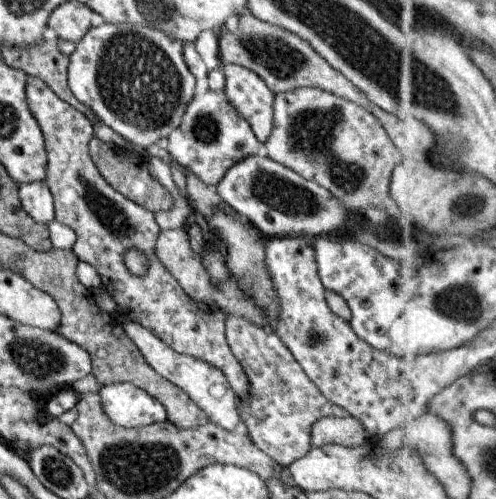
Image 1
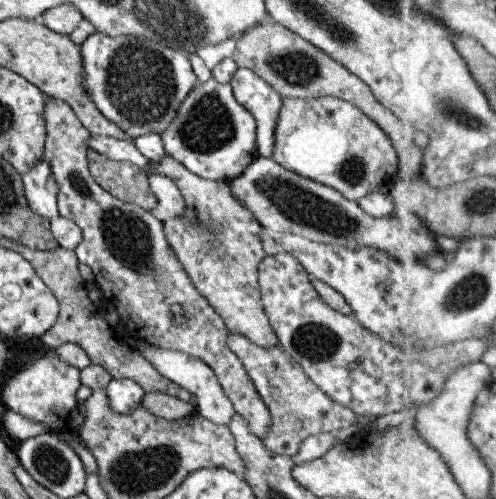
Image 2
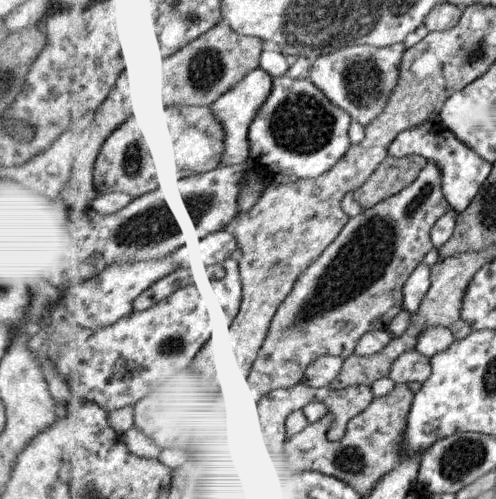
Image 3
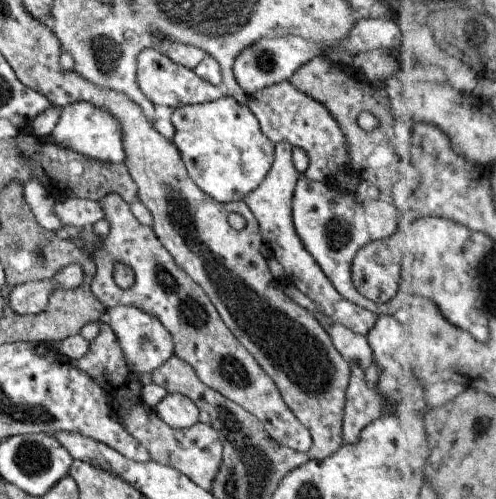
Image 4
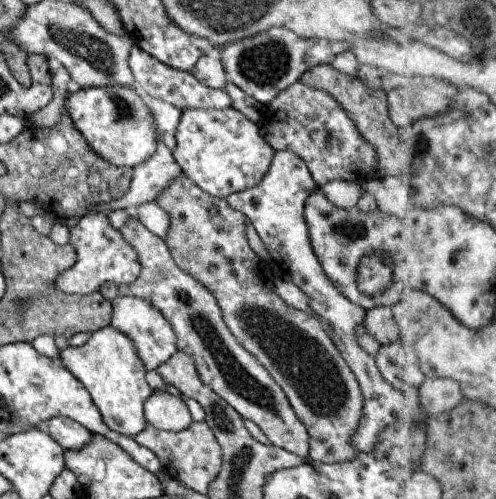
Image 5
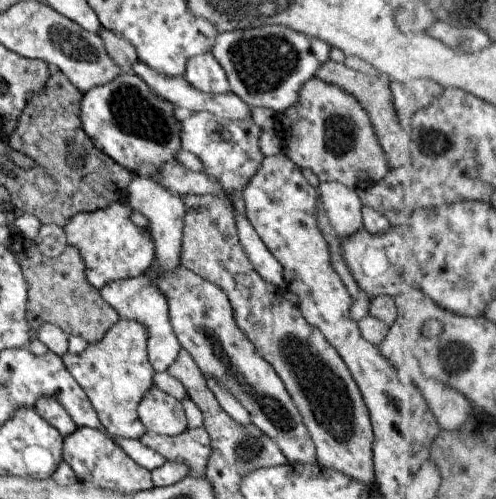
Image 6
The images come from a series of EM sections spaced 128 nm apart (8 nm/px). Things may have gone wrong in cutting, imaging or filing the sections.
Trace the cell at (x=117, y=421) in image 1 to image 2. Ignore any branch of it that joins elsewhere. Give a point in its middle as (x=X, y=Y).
(x=124, y=397)

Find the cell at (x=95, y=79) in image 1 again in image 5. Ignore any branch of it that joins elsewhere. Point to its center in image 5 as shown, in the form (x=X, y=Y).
(x=179, y=88)

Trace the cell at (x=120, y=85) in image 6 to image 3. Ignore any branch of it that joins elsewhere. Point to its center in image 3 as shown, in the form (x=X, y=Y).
(x=463, y=172)

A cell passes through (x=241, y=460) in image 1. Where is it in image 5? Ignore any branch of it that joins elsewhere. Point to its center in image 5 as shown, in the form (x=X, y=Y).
(x=193, y=457)

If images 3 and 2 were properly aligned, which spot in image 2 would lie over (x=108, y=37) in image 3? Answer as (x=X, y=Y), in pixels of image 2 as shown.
(x=373, y=34)

